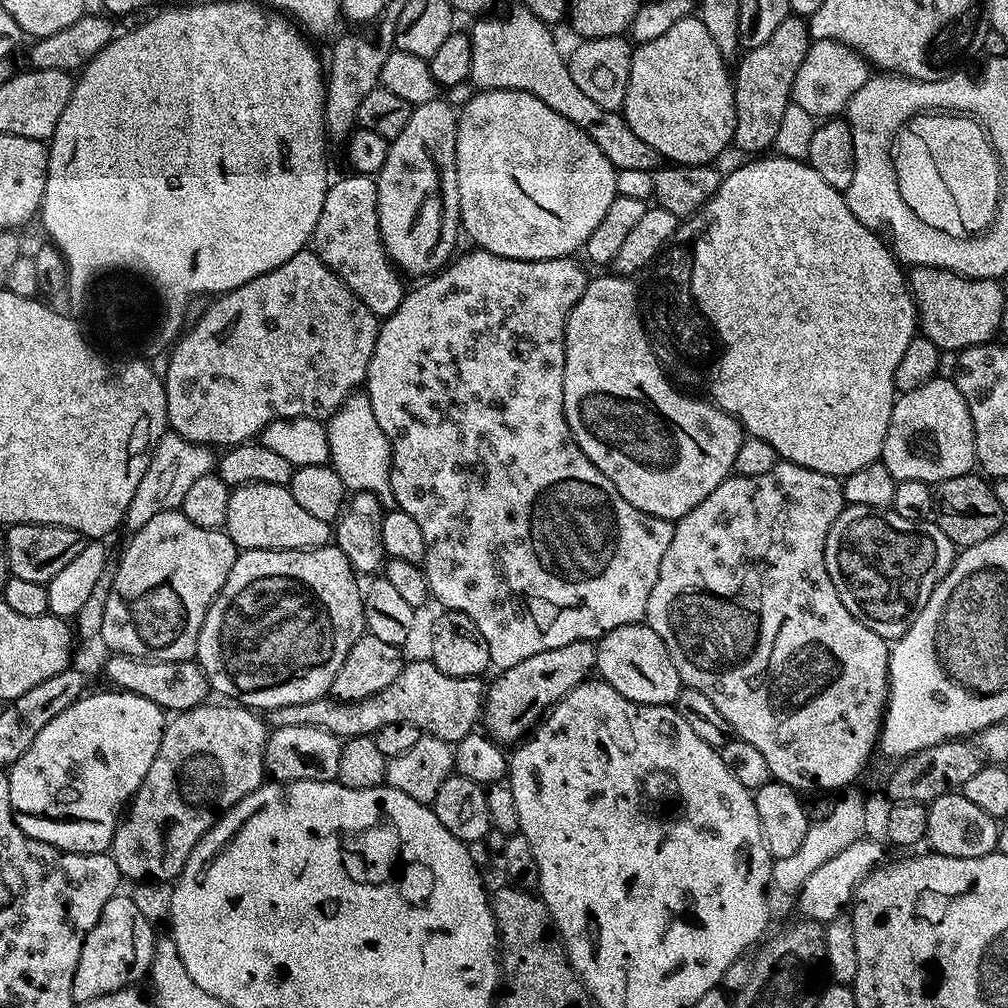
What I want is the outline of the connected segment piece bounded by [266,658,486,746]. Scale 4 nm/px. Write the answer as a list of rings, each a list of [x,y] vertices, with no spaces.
[[[409,659],[398,678],[394,678],[386,690],[370,694],[370,698],[354,702],[325,698],[298,702],[294,706],[278,706],[267,709],[266,720],[272,728],[314,726],[341,738],[372,736],[382,730],[382,726],[390,726],[394,722],[410,722],[410,726],[418,726],[423,735],[442,738],[454,746],[481,723],[485,695],[486,684],[483,679],[475,676],[454,678],[450,674],[442,674],[442,670],[438,670],[431,659]]]

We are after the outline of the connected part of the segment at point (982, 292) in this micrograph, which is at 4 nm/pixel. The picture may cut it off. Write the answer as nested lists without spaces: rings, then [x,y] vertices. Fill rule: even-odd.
[[[913,267],[910,287],[916,300],[919,331],[945,353],[956,354],[970,346],[989,343],[999,333],[1006,292],[997,281],[971,280],[944,268]]]

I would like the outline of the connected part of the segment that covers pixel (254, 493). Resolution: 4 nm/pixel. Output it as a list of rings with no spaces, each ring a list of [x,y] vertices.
[[[242,484],[233,487],[226,506],[223,531],[227,532],[237,549],[279,548],[282,552],[322,548],[334,536],[333,525],[302,510],[291,487],[283,484]]]

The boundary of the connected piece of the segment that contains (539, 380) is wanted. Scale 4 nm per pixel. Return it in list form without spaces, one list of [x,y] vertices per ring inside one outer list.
[[[471,250],[465,256],[453,259],[451,263],[440,269],[431,278],[425,279],[418,288],[405,293],[405,296],[394,310],[394,314],[383,317],[380,333],[374,342],[374,354],[370,358],[368,367],[368,379],[366,381],[366,394],[370,398],[370,406],[374,410],[374,418],[378,418],[378,426],[386,434],[386,438],[392,447],[392,469],[390,470],[390,486],[396,499],[396,508],[401,512],[410,514],[418,526],[422,526],[422,538],[426,538],[426,554],[424,555],[424,577],[428,580],[428,590],[433,601],[437,600],[441,609],[450,612],[461,612],[482,630],[482,638],[486,638],[486,650],[490,650],[490,665],[493,669],[503,670],[510,666],[518,666],[518,662],[526,662],[526,658],[534,658],[534,654],[542,654],[546,650],[558,650],[558,646],[570,646],[570,642],[579,640],[599,641],[601,636],[618,626],[641,623],[646,617],[646,606],[650,602],[650,590],[654,590],[654,582],[658,582],[658,569],[662,566],[662,558],[670,547],[670,538],[674,538],[675,523],[671,520],[654,518],[626,502],[618,490],[614,490],[614,482],[602,474],[588,461],[586,454],[574,442],[570,426],[566,422],[564,413],[564,399],[562,398],[562,378],[564,377],[564,331],[570,310],[582,298],[582,290],[586,290],[589,277],[575,264],[572,258],[550,258],[549,260],[515,260],[514,258],[502,258],[498,254],[490,254],[483,250]]]

